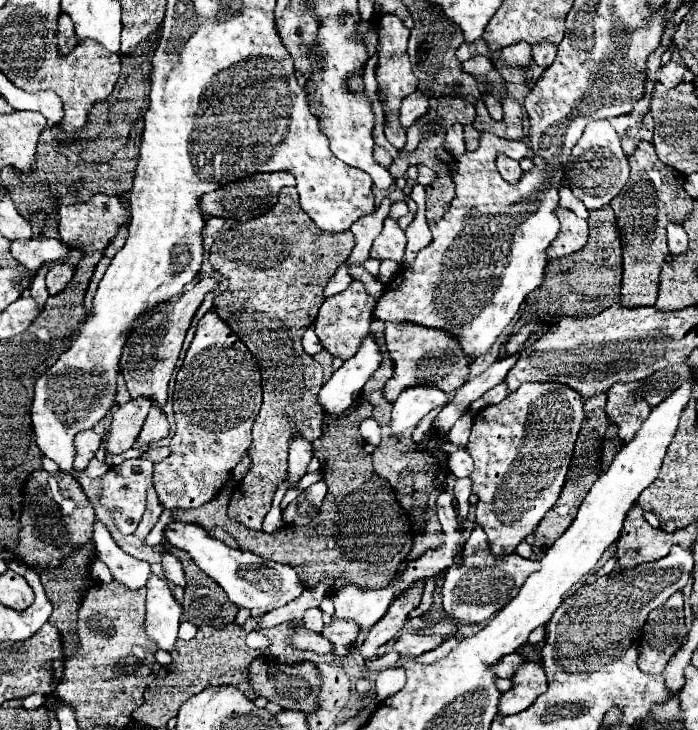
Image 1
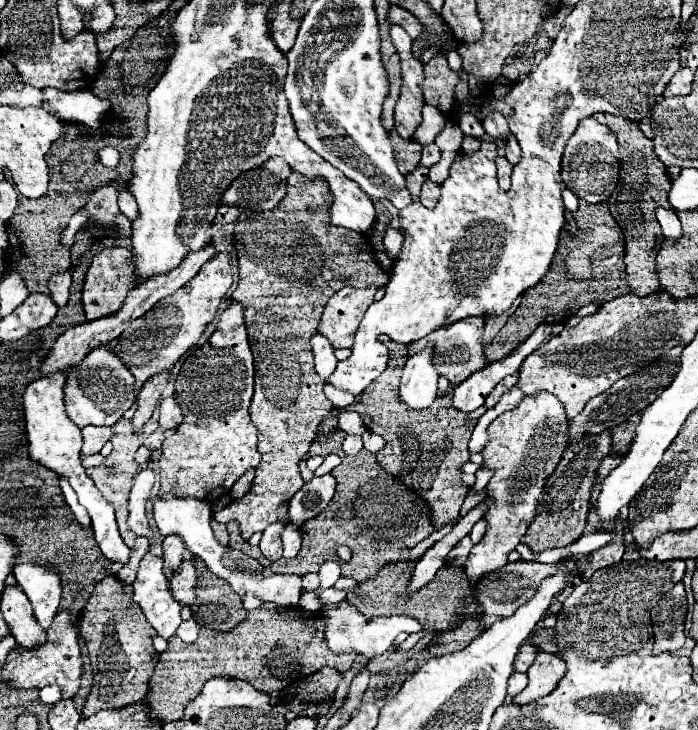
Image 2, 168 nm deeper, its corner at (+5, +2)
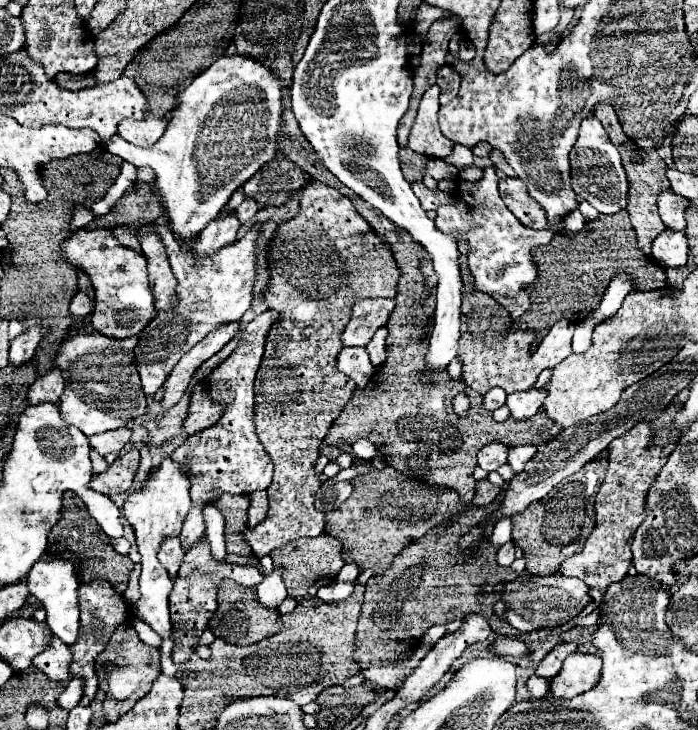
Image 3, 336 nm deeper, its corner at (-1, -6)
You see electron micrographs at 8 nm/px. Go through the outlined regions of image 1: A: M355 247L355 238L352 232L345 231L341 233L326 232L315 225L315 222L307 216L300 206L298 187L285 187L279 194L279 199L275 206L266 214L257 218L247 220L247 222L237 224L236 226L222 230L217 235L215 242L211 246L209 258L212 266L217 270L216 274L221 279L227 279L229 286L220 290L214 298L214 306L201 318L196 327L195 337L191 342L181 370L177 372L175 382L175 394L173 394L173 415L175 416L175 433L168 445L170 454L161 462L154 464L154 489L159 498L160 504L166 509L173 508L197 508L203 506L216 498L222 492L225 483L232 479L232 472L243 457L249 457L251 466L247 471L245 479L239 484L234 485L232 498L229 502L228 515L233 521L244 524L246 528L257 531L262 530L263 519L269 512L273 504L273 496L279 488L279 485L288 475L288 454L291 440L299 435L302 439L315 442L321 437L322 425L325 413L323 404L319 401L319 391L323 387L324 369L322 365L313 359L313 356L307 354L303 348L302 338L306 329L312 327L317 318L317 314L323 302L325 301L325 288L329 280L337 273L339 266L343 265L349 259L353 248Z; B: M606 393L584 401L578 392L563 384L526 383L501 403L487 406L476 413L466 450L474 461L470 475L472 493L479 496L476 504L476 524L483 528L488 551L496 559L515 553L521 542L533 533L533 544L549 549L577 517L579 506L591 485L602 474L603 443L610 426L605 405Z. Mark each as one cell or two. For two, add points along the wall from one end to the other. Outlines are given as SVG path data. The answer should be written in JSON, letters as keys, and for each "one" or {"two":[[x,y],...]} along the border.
{"A":{"two":[[212,308],[244,343],[259,369],[261,404],[252,422],[248,456]]},"B":{"two":[[584,401],[584,419],[575,440],[560,493],[551,507],[542,516],[533,532]]}}

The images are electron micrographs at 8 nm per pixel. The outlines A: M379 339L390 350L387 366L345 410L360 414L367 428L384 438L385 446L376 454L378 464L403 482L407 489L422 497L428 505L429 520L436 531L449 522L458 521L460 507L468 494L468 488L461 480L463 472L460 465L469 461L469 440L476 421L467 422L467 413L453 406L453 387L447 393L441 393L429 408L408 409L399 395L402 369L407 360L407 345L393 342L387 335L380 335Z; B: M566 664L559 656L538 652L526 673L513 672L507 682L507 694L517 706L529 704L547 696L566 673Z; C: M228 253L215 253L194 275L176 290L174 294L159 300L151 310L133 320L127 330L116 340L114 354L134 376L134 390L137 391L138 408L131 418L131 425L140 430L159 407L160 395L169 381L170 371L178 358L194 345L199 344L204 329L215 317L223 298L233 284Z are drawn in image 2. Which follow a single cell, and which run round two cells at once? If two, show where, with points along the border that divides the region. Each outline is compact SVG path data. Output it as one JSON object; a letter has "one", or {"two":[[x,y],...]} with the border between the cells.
{"A":"one","B":{"two":[[524,673],[527,675],[527,683],[513,696]]},"C":{"two":[[169,371],[163,370],[155,373],[139,391]]}}

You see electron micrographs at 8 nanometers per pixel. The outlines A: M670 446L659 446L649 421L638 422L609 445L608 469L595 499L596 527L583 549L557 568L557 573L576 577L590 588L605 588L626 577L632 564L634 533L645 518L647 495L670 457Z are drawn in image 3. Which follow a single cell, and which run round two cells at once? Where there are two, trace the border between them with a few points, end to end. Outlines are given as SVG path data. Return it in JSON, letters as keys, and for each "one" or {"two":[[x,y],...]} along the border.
{"A":"one"}

